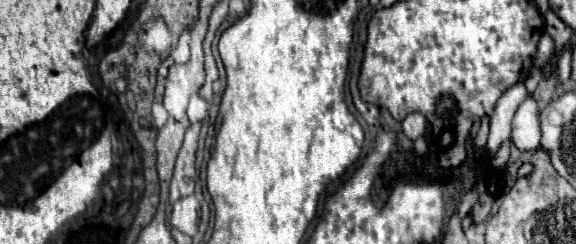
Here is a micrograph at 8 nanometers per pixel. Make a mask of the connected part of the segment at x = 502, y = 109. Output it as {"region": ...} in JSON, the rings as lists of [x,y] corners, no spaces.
{"region":[[[520,82],[520,84],[514,84],[512,88],[508,88],[508,92],[504,92],[504,96],[500,96],[500,100],[496,102],[496,108],[490,116],[490,136],[488,136],[488,144],[486,144],[486,148],[490,152],[496,152],[500,148],[500,144],[510,138],[512,118],[516,114],[516,108],[520,106],[520,102],[524,102],[524,96],[528,96],[528,92],[526,92],[526,86]]]}

